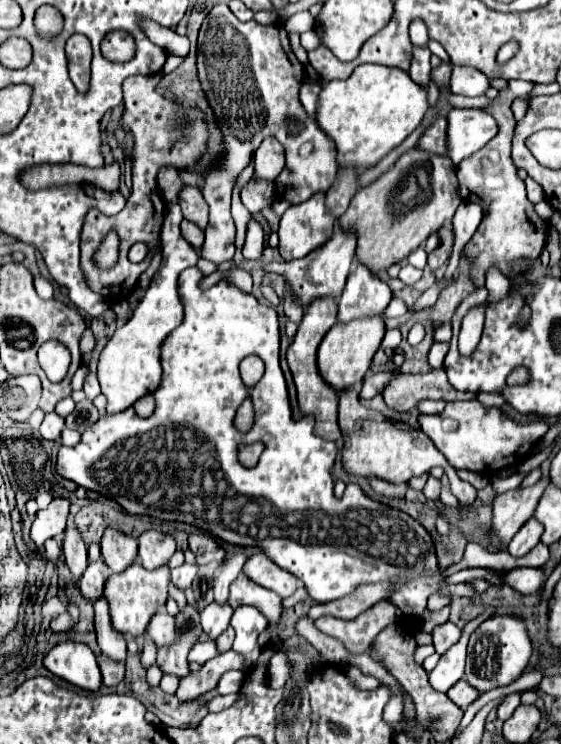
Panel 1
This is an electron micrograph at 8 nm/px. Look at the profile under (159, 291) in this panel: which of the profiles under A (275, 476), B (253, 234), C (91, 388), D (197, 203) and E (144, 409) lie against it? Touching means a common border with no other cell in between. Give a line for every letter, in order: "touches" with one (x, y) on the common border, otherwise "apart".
A: touches (173, 328)
B: apart
C: touches (98, 382)
D: touches (181, 209)
E: touches (140, 398)

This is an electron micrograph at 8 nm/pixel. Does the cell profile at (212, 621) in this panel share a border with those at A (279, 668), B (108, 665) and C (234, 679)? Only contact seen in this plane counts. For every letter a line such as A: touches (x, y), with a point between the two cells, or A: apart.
A: apart
B: apart
C: apart

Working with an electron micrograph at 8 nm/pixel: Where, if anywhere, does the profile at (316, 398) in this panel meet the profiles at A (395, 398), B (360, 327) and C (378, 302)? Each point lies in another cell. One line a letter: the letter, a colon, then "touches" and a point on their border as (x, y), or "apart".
A: apart
B: touches (316, 363)
C: touches (335, 310)

